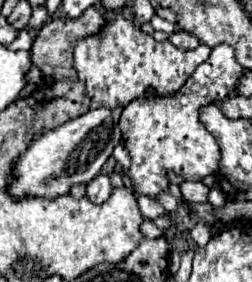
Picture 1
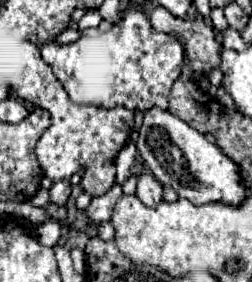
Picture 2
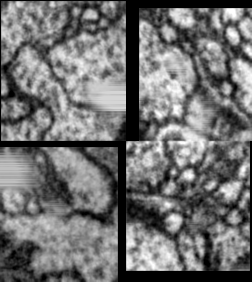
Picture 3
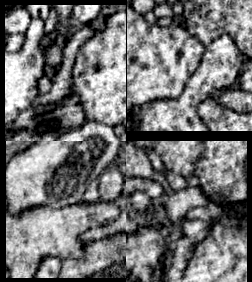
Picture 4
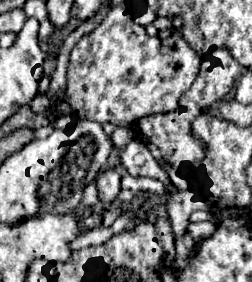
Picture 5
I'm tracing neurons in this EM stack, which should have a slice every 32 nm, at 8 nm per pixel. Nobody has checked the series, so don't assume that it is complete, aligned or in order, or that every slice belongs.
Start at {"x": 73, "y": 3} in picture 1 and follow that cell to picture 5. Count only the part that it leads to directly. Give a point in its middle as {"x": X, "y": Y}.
{"x": 86, "y": 5}

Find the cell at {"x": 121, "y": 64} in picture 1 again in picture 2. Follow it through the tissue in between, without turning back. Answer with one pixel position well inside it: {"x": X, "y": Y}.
{"x": 131, "y": 66}

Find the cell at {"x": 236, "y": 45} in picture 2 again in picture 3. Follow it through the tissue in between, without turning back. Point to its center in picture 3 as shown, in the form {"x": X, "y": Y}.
{"x": 251, "y": 51}

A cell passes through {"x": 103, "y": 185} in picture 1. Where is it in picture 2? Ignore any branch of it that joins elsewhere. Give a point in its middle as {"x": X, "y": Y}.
{"x": 150, "y": 191}

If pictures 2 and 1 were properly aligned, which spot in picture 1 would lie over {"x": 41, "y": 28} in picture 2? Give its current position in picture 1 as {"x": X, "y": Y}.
{"x": 209, "y": 34}

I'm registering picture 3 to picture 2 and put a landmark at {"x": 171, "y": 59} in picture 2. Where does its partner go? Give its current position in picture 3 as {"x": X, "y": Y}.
{"x": 184, "y": 70}

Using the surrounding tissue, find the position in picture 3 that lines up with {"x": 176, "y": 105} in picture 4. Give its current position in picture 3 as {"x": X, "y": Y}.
{"x": 74, "y": 114}

